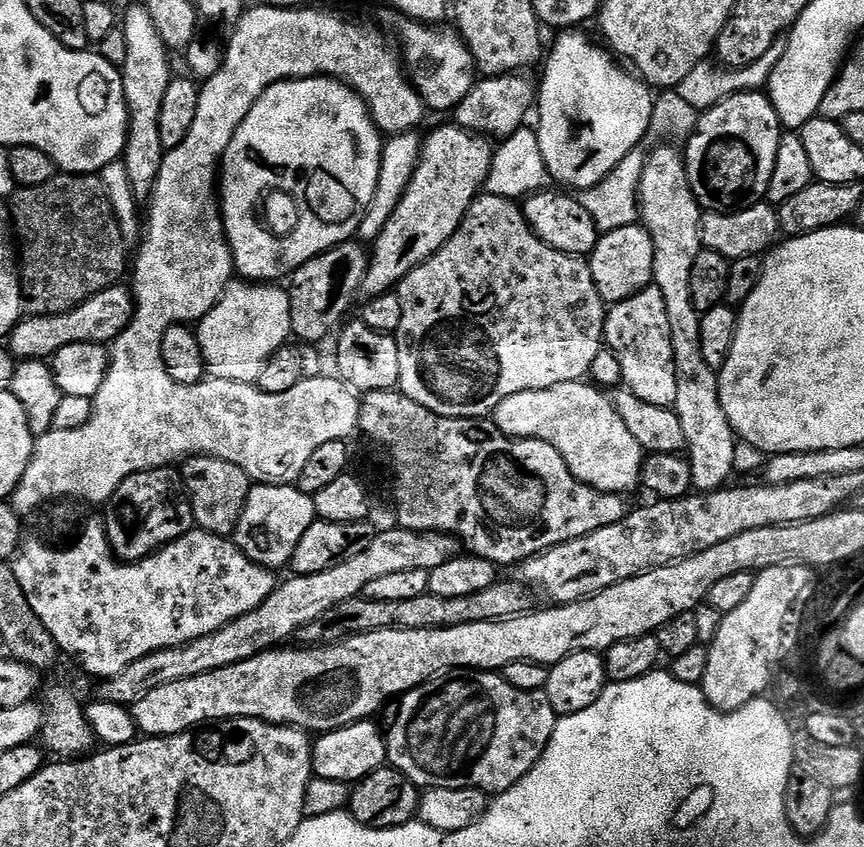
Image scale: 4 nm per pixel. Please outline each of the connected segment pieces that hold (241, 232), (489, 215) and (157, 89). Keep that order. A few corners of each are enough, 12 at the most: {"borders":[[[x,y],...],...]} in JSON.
{"borders":[[[331,76],[266,89],[218,176],[235,271],[359,233],[384,145]],[[477,196],[400,281],[399,387],[440,416],[584,380],[591,263]],[[122,16],[128,144],[137,201],[152,195],[164,153],[158,117],[174,78],[154,18]]]}

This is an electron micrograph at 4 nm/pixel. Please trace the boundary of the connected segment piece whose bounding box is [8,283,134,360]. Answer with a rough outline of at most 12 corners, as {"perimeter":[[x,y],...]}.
{"perimeter":[[123,283],[69,312],[13,328],[17,359],[45,359],[76,341],[108,344],[132,321]]}

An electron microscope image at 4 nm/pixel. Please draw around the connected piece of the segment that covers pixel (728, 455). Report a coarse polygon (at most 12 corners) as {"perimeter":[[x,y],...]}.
{"perimeter":[[649,151],[640,220],[670,318],[693,489],[735,473],[738,440],[702,355],[690,270],[702,209],[683,155]]}

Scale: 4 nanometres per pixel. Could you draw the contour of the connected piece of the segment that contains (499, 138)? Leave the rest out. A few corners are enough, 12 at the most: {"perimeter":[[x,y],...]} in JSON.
{"perimeter":[[485,76],[454,110],[457,128],[503,142],[525,127],[538,88]]}

